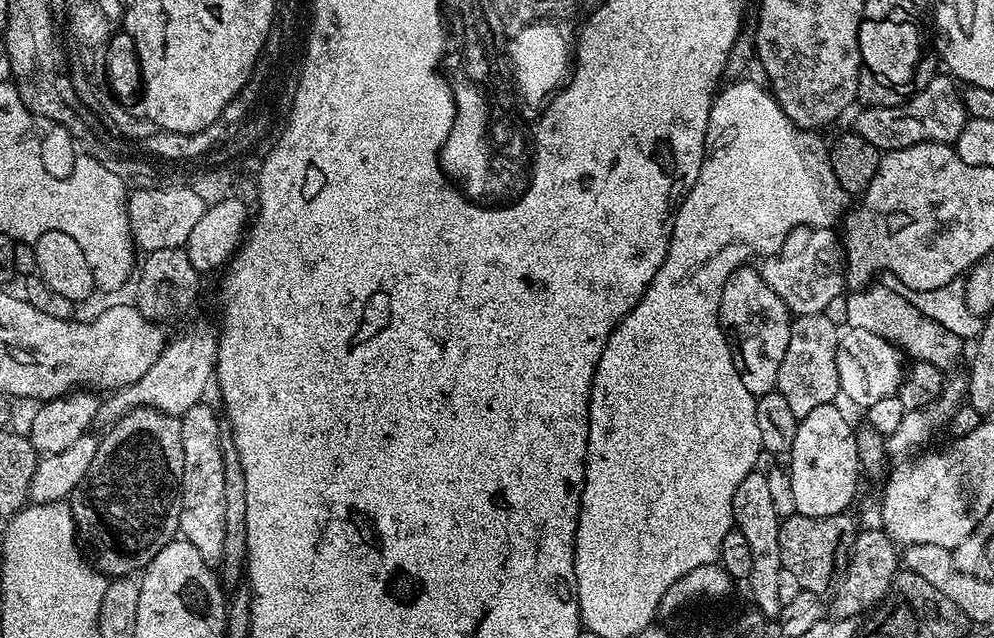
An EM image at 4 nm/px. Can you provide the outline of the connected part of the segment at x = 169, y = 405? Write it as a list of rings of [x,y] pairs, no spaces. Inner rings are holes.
[[[196,328],[185,336],[180,336],[176,341],[169,343],[164,349],[158,362],[125,388],[115,389],[111,394],[105,395],[100,402],[100,409],[96,415],[97,421],[104,426],[111,426],[128,412],[136,408],[157,408],[177,418],[184,415],[190,406],[201,403],[205,399],[204,391],[208,383],[213,383],[216,375],[216,345],[218,336],[215,331],[208,328]]]

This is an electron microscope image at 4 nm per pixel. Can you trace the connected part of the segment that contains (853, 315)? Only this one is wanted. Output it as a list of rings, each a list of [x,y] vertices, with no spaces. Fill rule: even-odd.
[[[879,282],[851,291],[845,300],[849,327],[869,330],[871,333],[886,338],[893,344],[902,347],[906,352],[908,350],[915,361],[929,362],[946,372],[959,360],[962,354],[964,340],[961,337],[922,314],[902,296],[884,288]]]

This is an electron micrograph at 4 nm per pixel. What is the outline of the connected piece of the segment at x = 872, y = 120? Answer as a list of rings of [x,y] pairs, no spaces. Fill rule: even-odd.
[[[951,75],[936,76],[928,80],[912,97],[885,108],[861,107],[856,116],[854,131],[873,144],[881,154],[902,150],[906,146],[934,142],[952,144],[964,129],[970,117],[961,100],[961,89]]]

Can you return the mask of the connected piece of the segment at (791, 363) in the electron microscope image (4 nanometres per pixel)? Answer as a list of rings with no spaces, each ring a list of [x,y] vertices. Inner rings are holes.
[[[823,312],[818,314],[806,314],[795,317],[790,326],[790,342],[786,346],[786,358],[782,358],[782,366],[778,366],[778,382],[776,391],[786,398],[790,410],[794,410],[797,418],[810,414],[810,410],[818,410],[818,406],[826,406],[833,403],[841,395],[838,382],[838,366],[836,365],[836,351],[842,335],[841,329],[830,318],[826,318]]]

